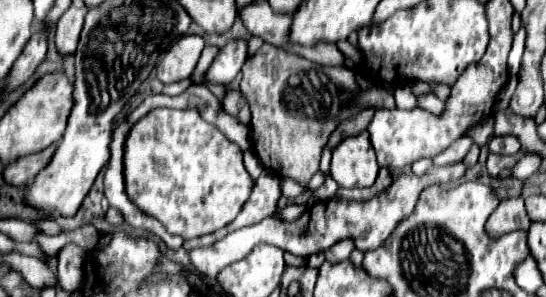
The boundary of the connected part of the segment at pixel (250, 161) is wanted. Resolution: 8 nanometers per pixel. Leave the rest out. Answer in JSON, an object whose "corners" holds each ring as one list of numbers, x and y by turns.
{"corners":[[252,149,245,150,243,152,243,161,246,170,250,174,251,178,255,181,264,171,264,168,255,152]]}

